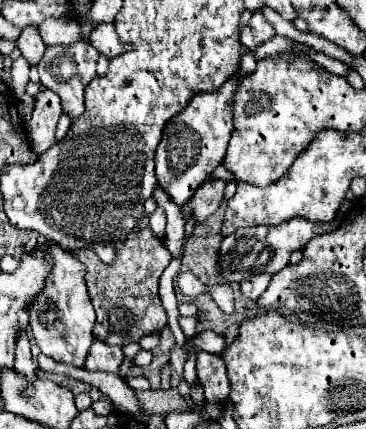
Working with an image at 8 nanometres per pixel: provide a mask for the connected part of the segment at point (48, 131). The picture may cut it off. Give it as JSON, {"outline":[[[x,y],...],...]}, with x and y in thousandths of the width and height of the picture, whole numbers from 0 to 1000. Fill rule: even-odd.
{"outline":[[[117,205],[101,228],[63,219],[52,228],[52,270],[68,284],[85,275],[74,284],[74,317],[96,359],[117,359],[117,350],[150,336],[150,319],[158,329],[169,326],[194,294],[194,280],[183,275],[183,268],[167,266],[161,224],[150,224],[150,214],[139,214],[134,205]],[[161,270],[167,270],[164,277]],[[156,280],[161,280],[158,291]],[[150,294],[156,294],[153,310]]]}

